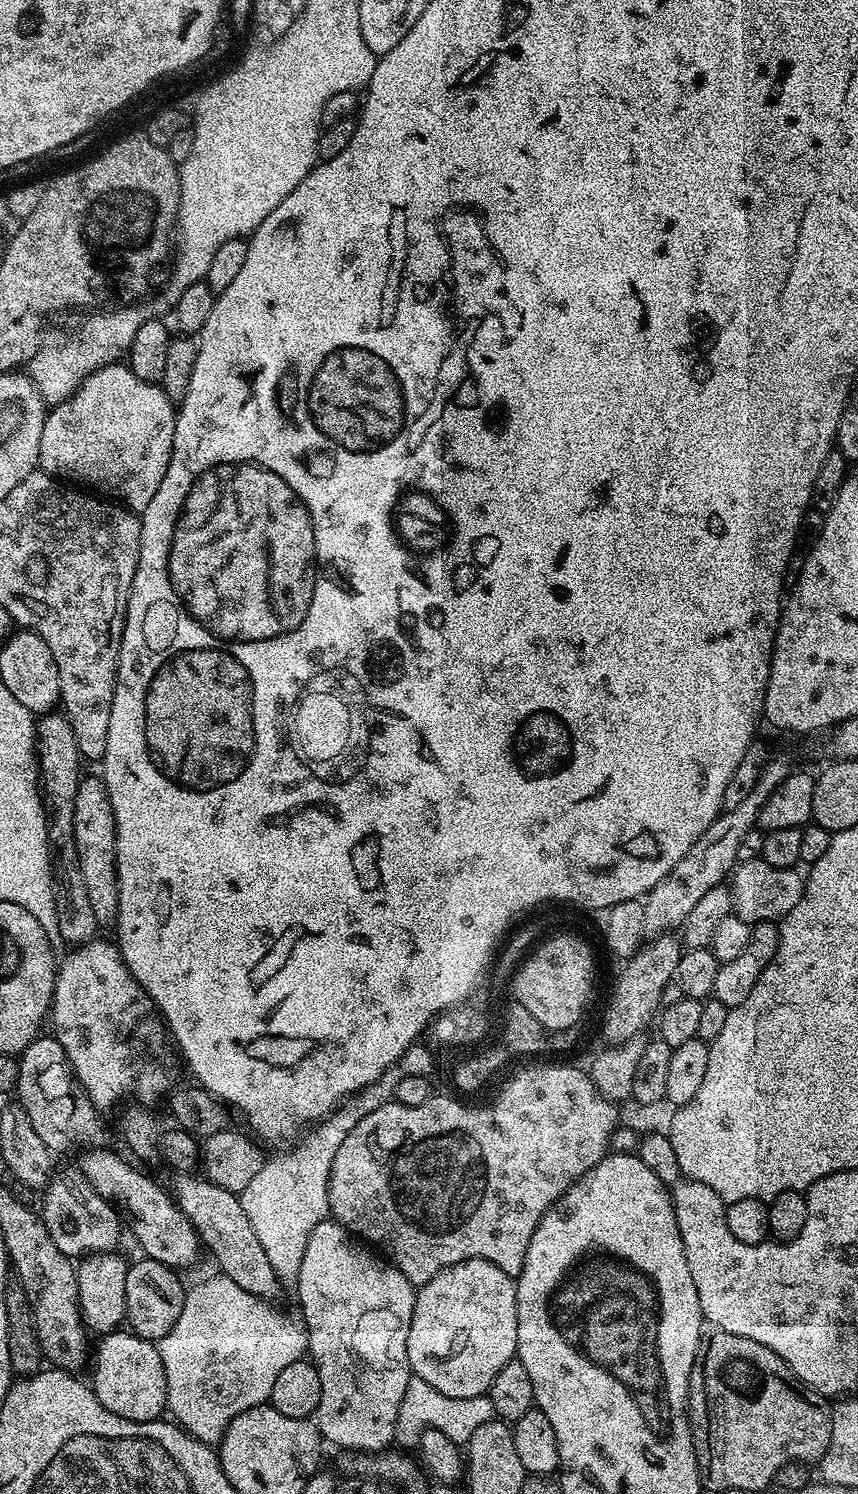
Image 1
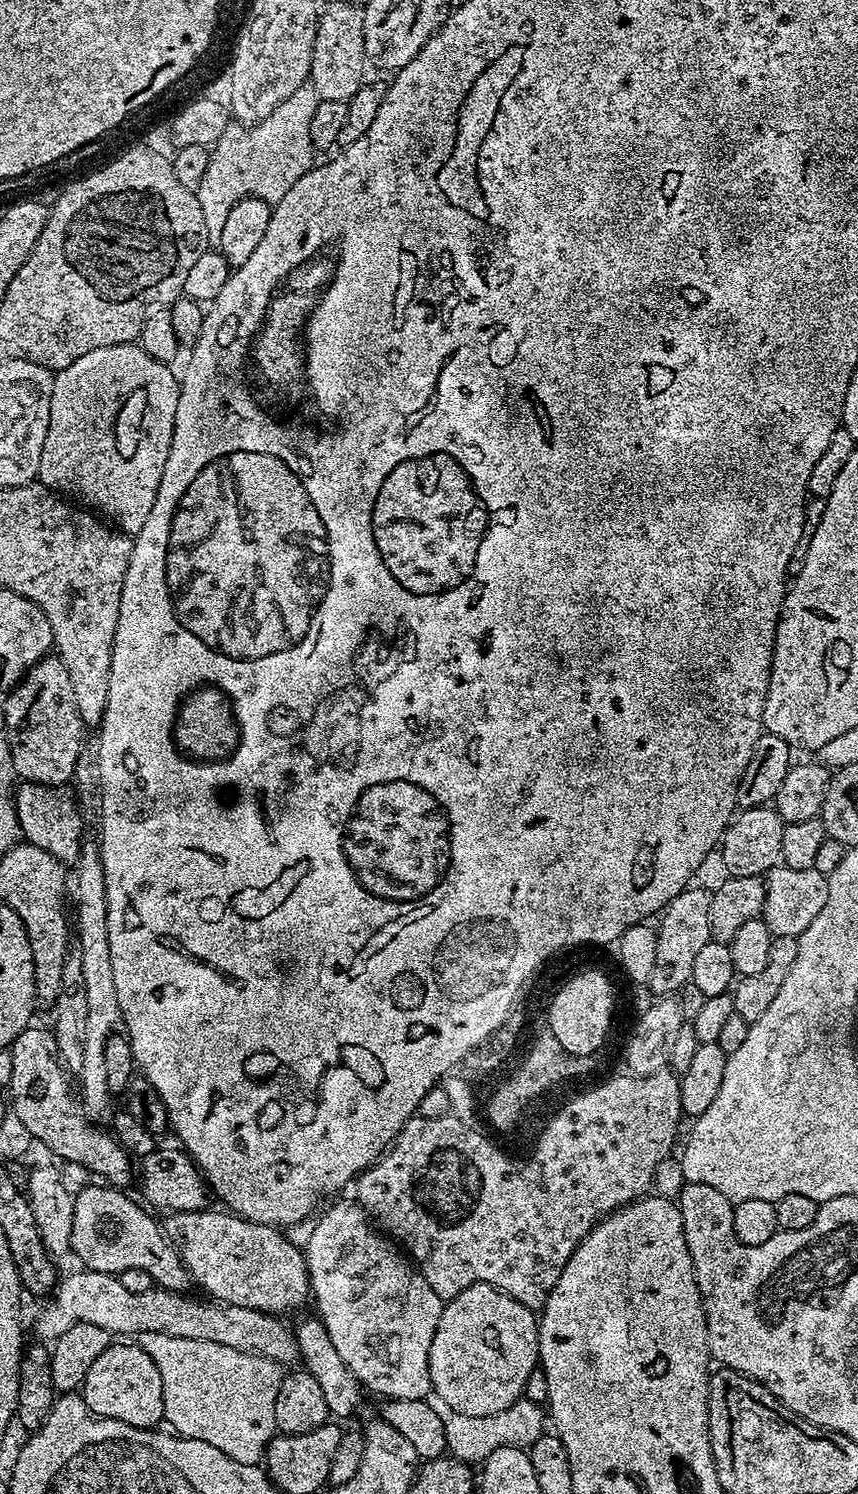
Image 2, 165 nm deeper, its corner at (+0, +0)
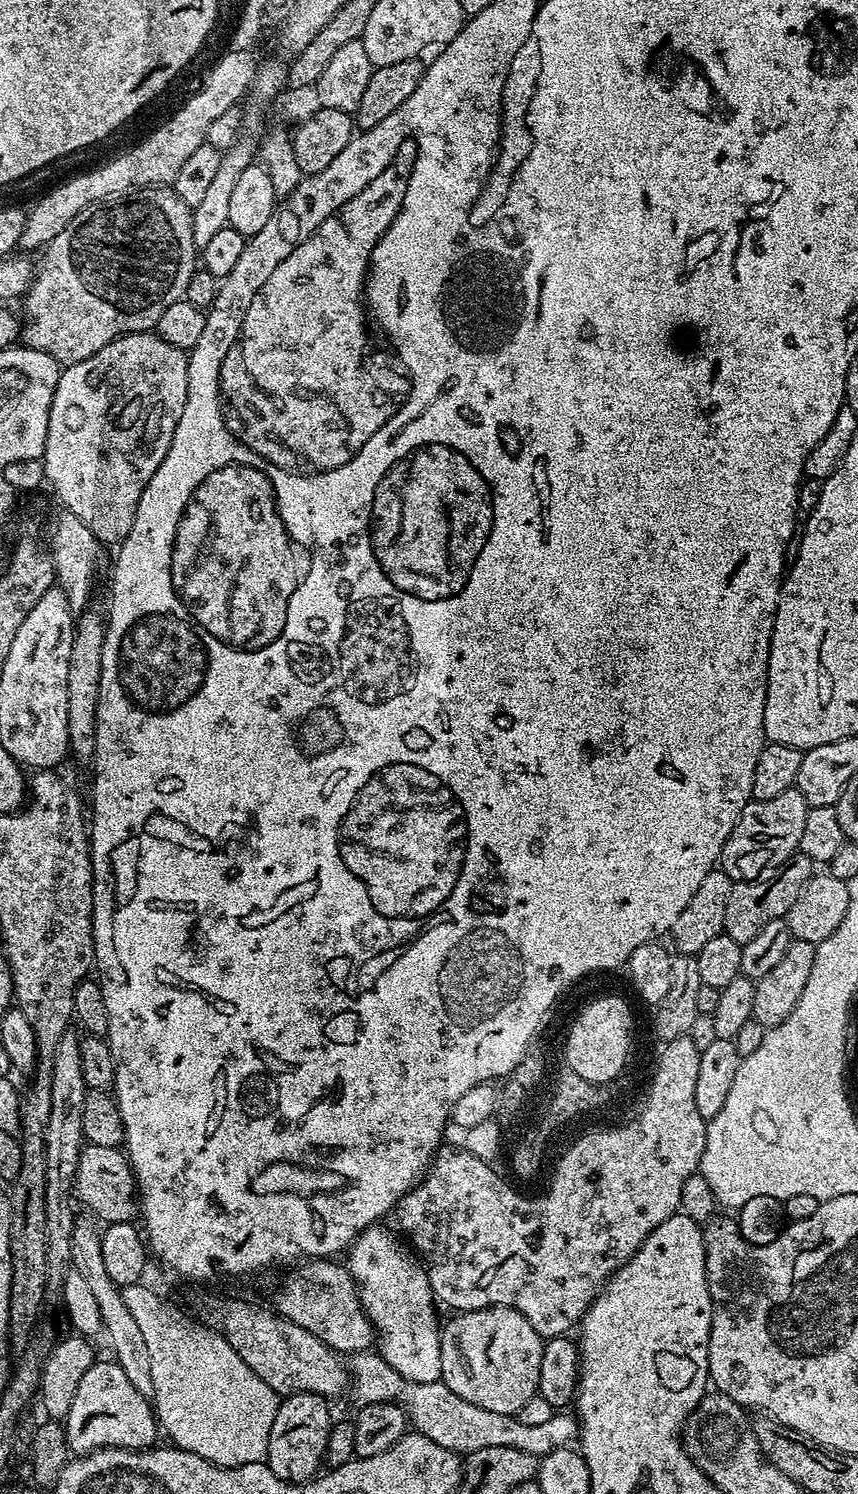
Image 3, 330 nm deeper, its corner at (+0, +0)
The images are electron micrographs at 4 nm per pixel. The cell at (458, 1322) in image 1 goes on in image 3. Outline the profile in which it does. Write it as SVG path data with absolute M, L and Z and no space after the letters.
M483 1308L461 1312L453 1317L449 1324L445 1323L440 1329L440 1379L446 1386L450 1386L450 1390L454 1390L454 1394L458 1394L458 1398L466 1398L466 1402L474 1402L474 1406L494 1410L494 1414L516 1416L526 1406L526 1402L538 1395L539 1370L545 1341L534 1330L534 1326L530 1326L528 1319L513 1308Z

